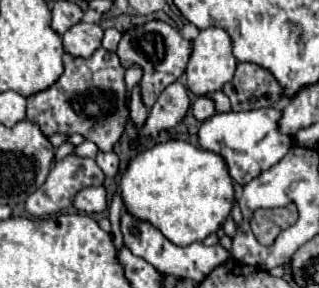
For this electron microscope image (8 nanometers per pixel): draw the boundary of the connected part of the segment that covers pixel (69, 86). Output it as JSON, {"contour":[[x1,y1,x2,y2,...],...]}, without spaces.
{"contour":[[97,49,89,59,63,55,65,73,61,79,27,99,27,119,35,123,45,137,55,133,73,135,79,133,87,141,93,141,99,151,111,151,113,145,121,139,125,125,129,123,129,105,127,105,127,85,125,85,125,67,121,67,115,53,107,49]]}

